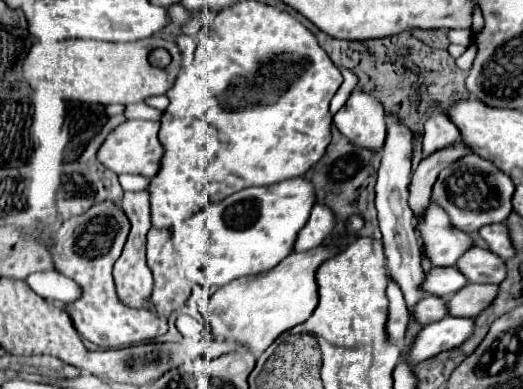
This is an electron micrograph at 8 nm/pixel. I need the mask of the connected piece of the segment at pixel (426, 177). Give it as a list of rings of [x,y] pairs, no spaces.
[[[457,141],[455,145],[449,145],[445,149],[439,149],[427,157],[421,159],[419,167],[413,173],[411,185],[409,185],[409,205],[415,213],[415,217],[421,217],[429,205],[433,183],[437,181],[437,175],[449,167],[453,161],[461,159],[467,153],[467,145]]]

